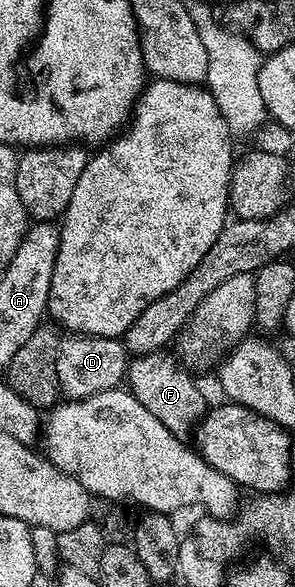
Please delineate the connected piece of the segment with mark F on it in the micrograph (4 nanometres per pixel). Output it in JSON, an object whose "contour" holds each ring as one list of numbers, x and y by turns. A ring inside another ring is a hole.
{"contour":[[168,351,133,356,126,370,126,385,138,403,142,403,142,407,162,423,162,427,169,429,175,437,184,439,200,424,200,418,207,415,210,402,196,386,192,373,180,367,181,362,176,357,172,358]]}

